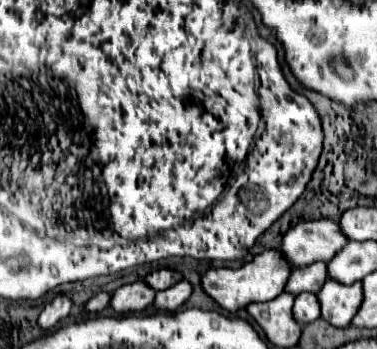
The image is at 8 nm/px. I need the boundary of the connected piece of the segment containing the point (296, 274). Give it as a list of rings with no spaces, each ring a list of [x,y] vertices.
[[[315,262],[311,266],[303,266],[299,270],[291,270],[291,276],[285,284],[285,292],[297,296],[301,292],[317,292],[327,280],[327,266],[323,262]]]

